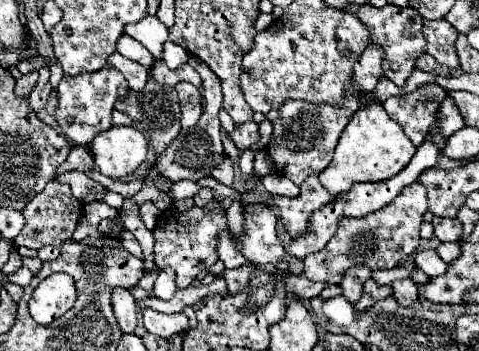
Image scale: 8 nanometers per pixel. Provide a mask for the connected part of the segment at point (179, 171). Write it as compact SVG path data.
M195 55L189 57L187 61L201 77L201 95L203 95L203 113L201 119L197 121L195 127L191 129L181 129L181 133L177 135L177 139L173 139L173 143L169 143L169 147L165 147L165 151L159 155L159 159L155 159L151 163L151 169L155 169L159 175L163 175L169 181L197 181L205 175L209 175L209 171L219 165L219 161L223 159L223 143L221 143L221 125L219 125L219 109L221 109L221 87L219 87L219 79L213 75L213 71Z

